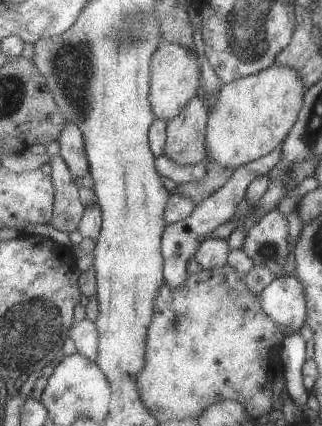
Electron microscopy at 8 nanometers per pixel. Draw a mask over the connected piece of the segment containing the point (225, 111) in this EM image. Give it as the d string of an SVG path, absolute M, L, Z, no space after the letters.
M270 66L257 74L221 86L217 104L208 111L207 158L225 168L237 168L271 154L287 138L303 104L303 78L289 66Z

